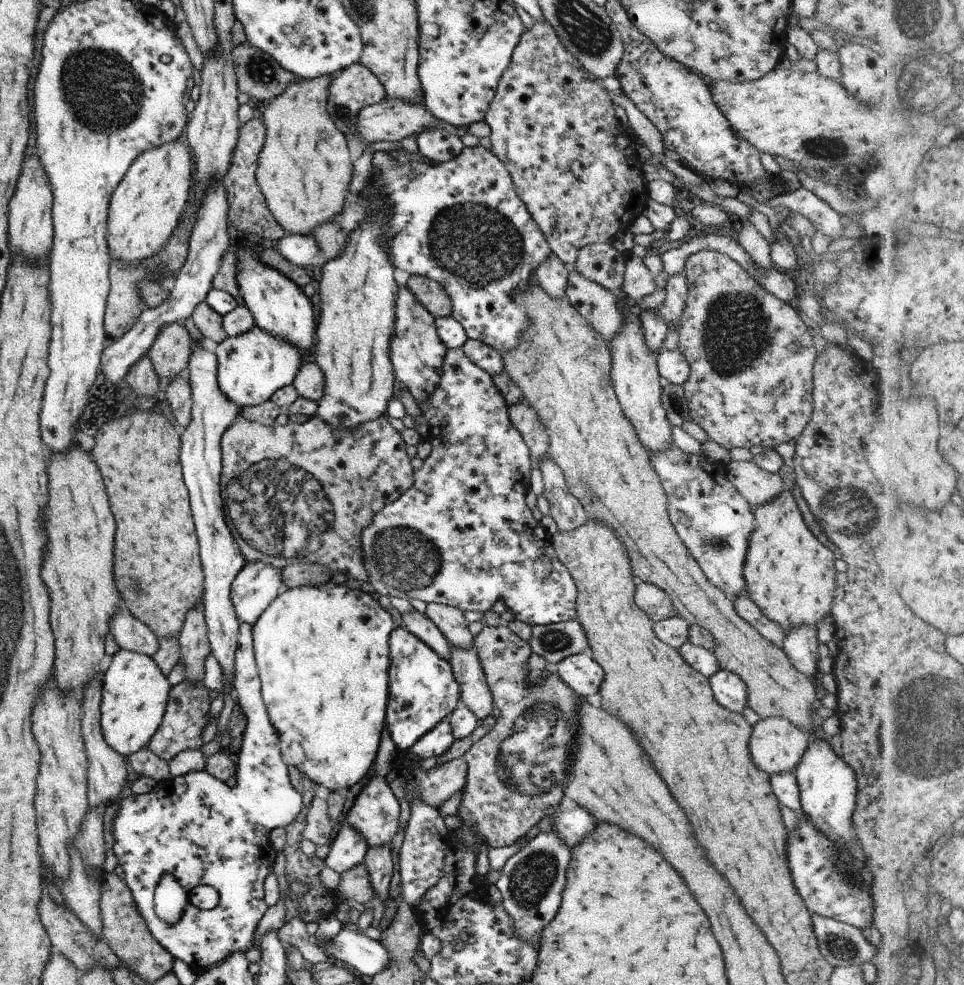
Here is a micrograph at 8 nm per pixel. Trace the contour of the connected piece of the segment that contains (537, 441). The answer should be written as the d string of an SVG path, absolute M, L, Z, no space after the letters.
M524 400L517 401L507 407L508 417L511 424L525 441L530 454L530 468L535 460L539 464L548 449L548 436L543 424L538 419L538 414Z

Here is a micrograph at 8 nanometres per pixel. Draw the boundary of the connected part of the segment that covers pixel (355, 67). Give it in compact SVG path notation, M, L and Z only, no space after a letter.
M359 62L353 63L337 72L329 83L326 111L335 128L337 128L339 132L342 132L346 140L351 140L351 138L356 138L353 126L358 112L364 106L378 103L384 96L385 90L383 86L381 86L379 80L367 70L367 67Z

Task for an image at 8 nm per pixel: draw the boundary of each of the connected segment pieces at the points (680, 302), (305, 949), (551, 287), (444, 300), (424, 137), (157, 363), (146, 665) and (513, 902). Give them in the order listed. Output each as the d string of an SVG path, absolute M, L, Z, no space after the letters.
M683 270L668 275L664 289L665 298L663 298L662 306L657 310L661 313L667 327L669 323L678 326L688 289L688 282Z
M292 916L285 924L277 930L278 939L283 945L291 944L303 959L310 962L313 968L328 966L330 960L326 954L317 948L307 936L305 923L300 916Z
M549 253L548 257L532 270L532 280L536 282L549 296L563 297L568 279L569 267Z
M409 275L405 285L434 318L449 317L452 311L446 290L423 275Z
M426 129L416 135L418 151L433 163L448 161L461 152L461 140L445 129Z
M179 323L161 325L157 334L148 348L146 355L153 365L154 371L159 378L168 378L170 381L175 375L184 373L188 366L188 360L192 353L192 340L187 329Z
M119 649L105 660L101 674L100 729L104 741L123 758L147 747L161 722L171 685L147 655Z
M553 830L540 832L506 860L495 882L501 902L516 926L516 935L525 942L539 945L542 928L555 916L566 881L570 848Z

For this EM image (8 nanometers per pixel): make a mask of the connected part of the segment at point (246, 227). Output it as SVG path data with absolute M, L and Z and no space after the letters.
M252 118L239 127L238 136L231 153L227 172L222 178L226 190L228 211L227 222L234 226L238 237L249 237L255 240L275 240L283 237L286 232L280 228L279 223L271 216L271 211L264 203L263 195L259 190L254 172L259 151L264 143L264 124L257 118Z

